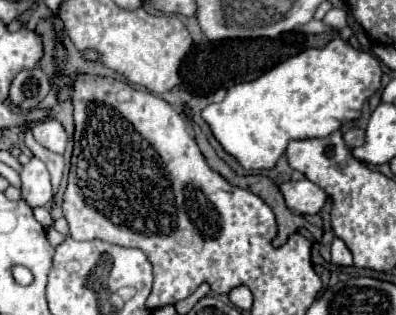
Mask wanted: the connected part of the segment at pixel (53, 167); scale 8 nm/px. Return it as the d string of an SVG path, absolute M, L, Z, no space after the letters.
M25 133L25 145L31 149L31 153L33 153L35 157L39 157L39 159L47 165L47 169L49 169L49 173L51 173L53 195L57 195L59 183L61 183L61 175L63 175L63 155L57 155L57 153L51 153L51 151L43 149L43 147L33 139L31 133Z

